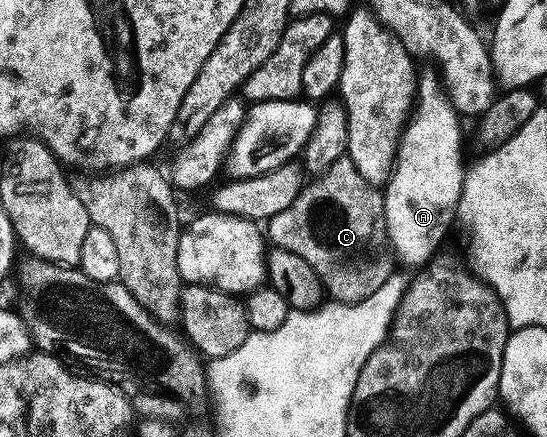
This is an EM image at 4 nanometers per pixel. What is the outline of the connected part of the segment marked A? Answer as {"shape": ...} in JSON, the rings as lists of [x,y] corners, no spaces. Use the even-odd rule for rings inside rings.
{"shape":[[[428,92],[419,97],[418,111],[401,137],[399,159],[384,192],[388,243],[395,259],[409,264],[412,270],[427,265],[437,255],[436,247],[443,242],[452,215],[457,215],[460,191],[464,188],[466,166],[460,162],[461,117],[448,103],[447,95],[439,95]]]}

